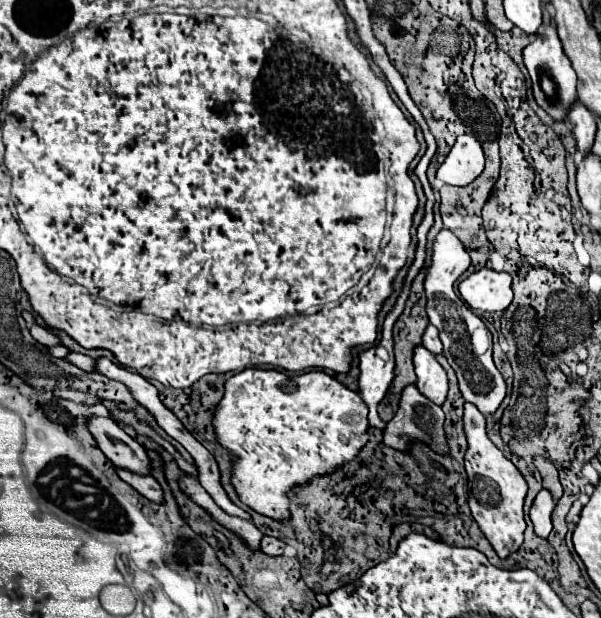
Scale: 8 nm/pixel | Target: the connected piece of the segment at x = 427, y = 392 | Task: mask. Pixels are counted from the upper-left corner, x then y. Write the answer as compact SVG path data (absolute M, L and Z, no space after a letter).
M417 347L413 355L417 389L435 405L443 405L447 397L447 373L425 347Z

